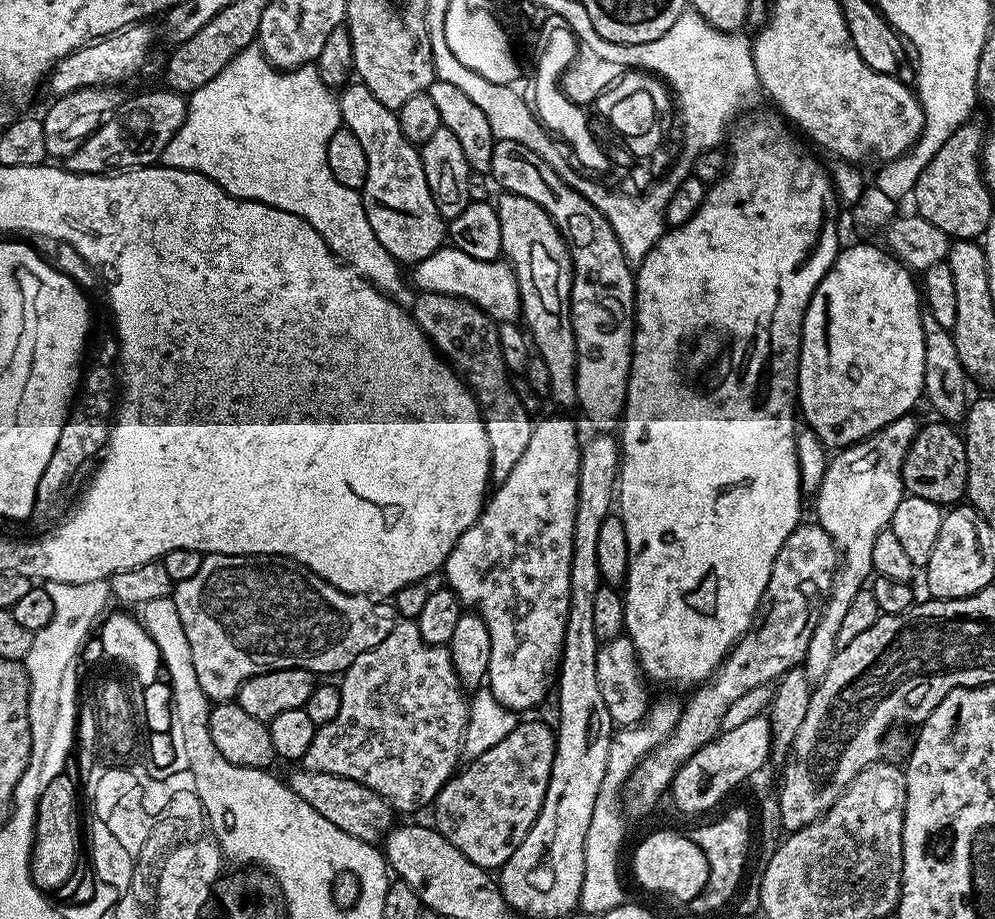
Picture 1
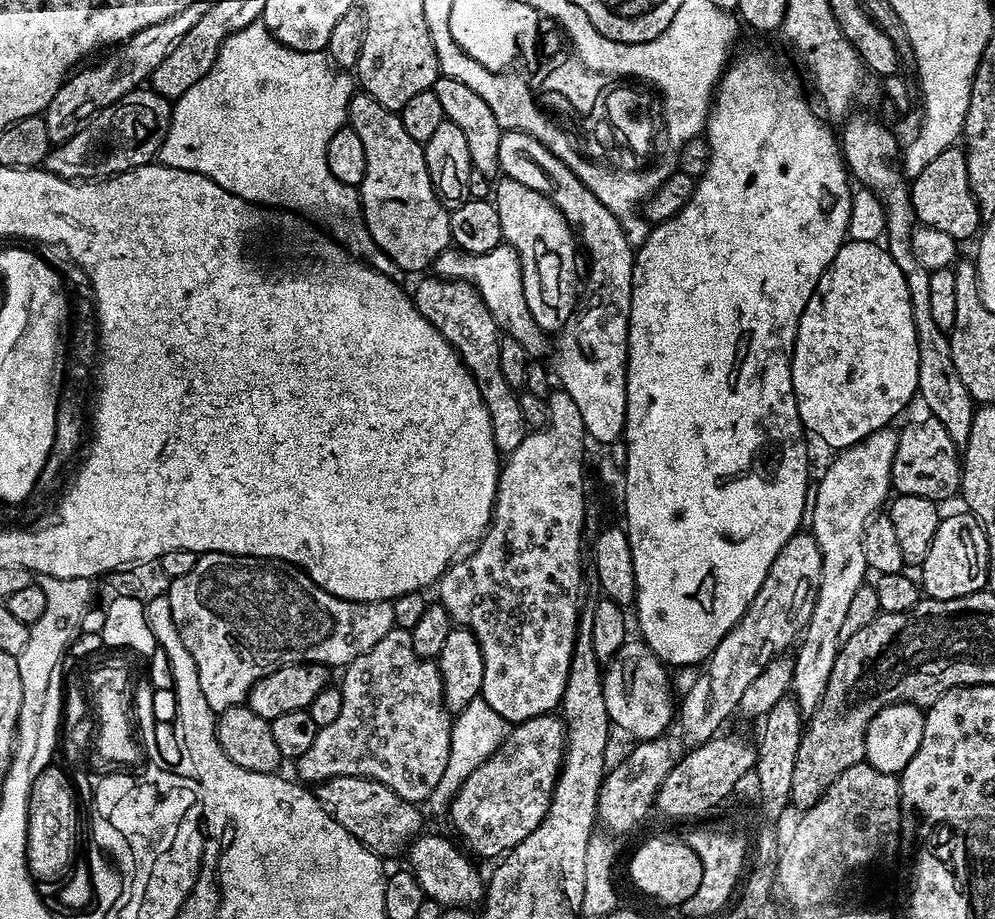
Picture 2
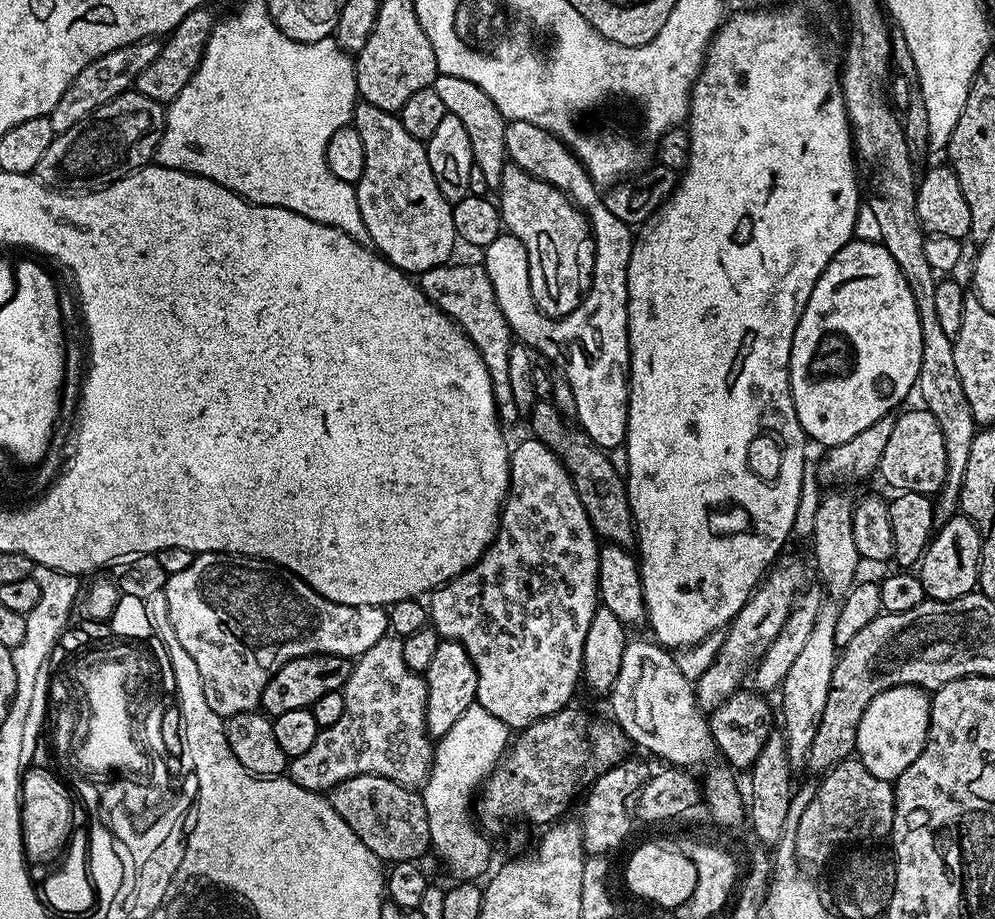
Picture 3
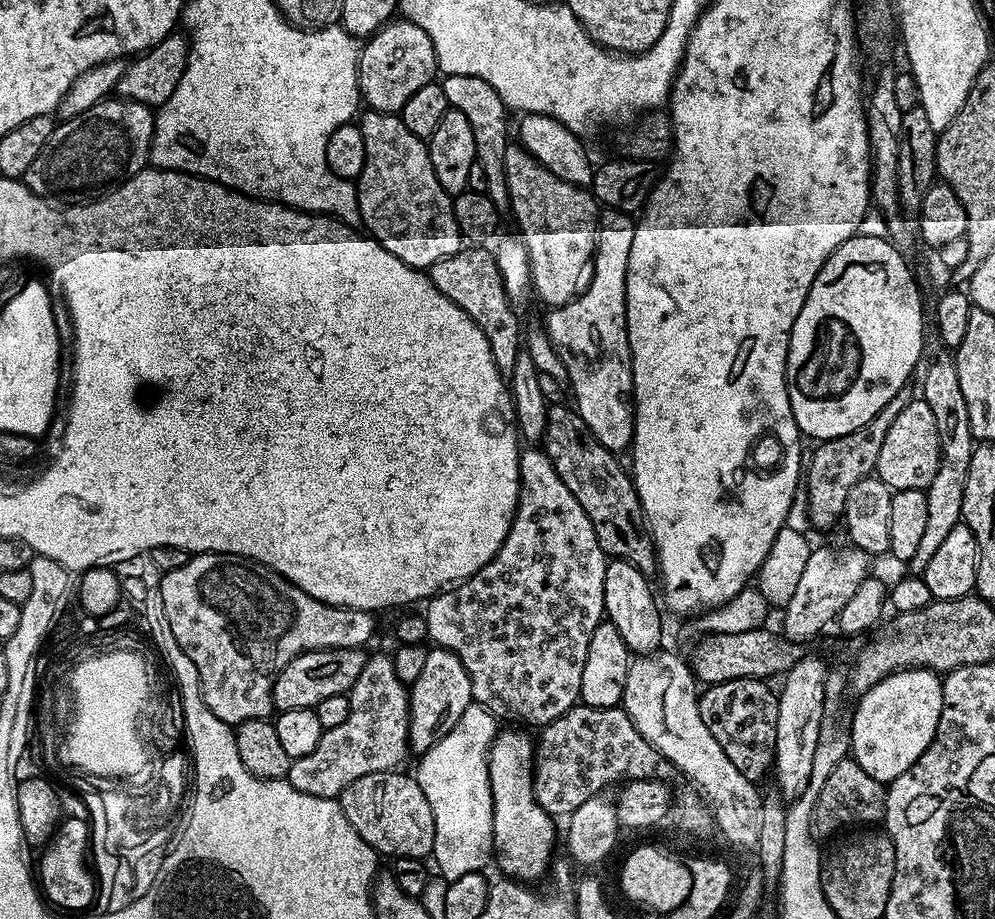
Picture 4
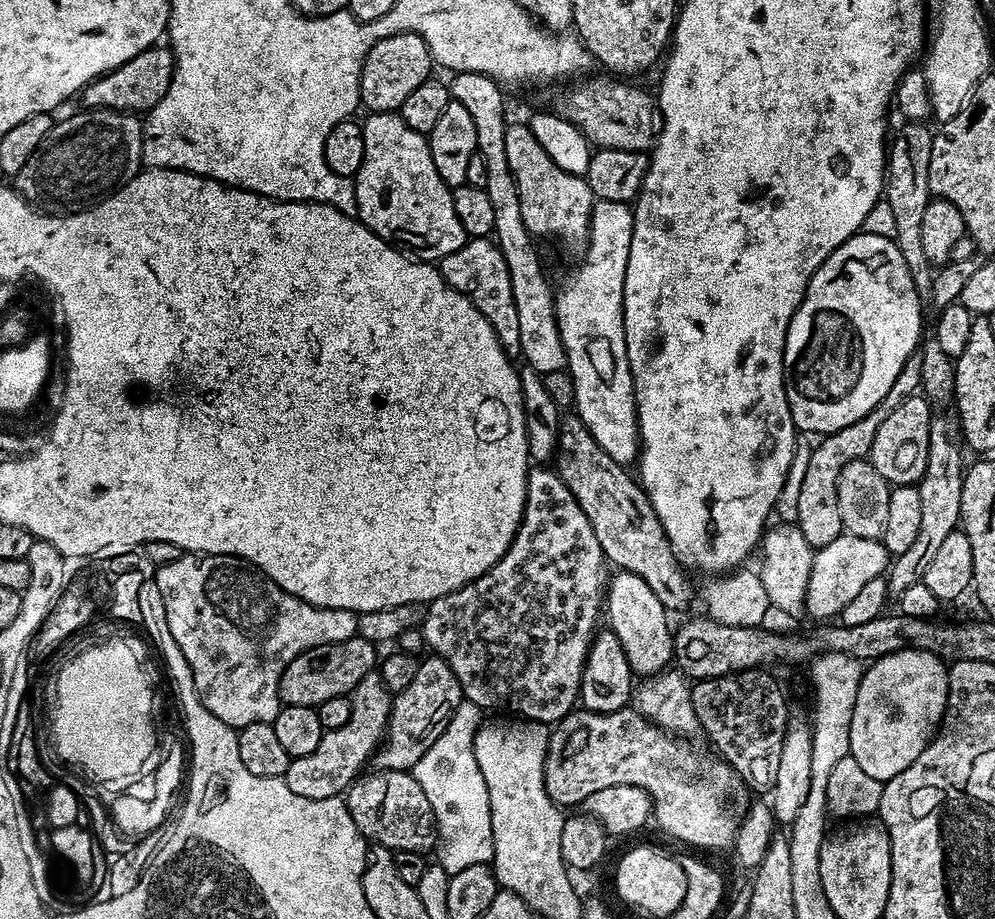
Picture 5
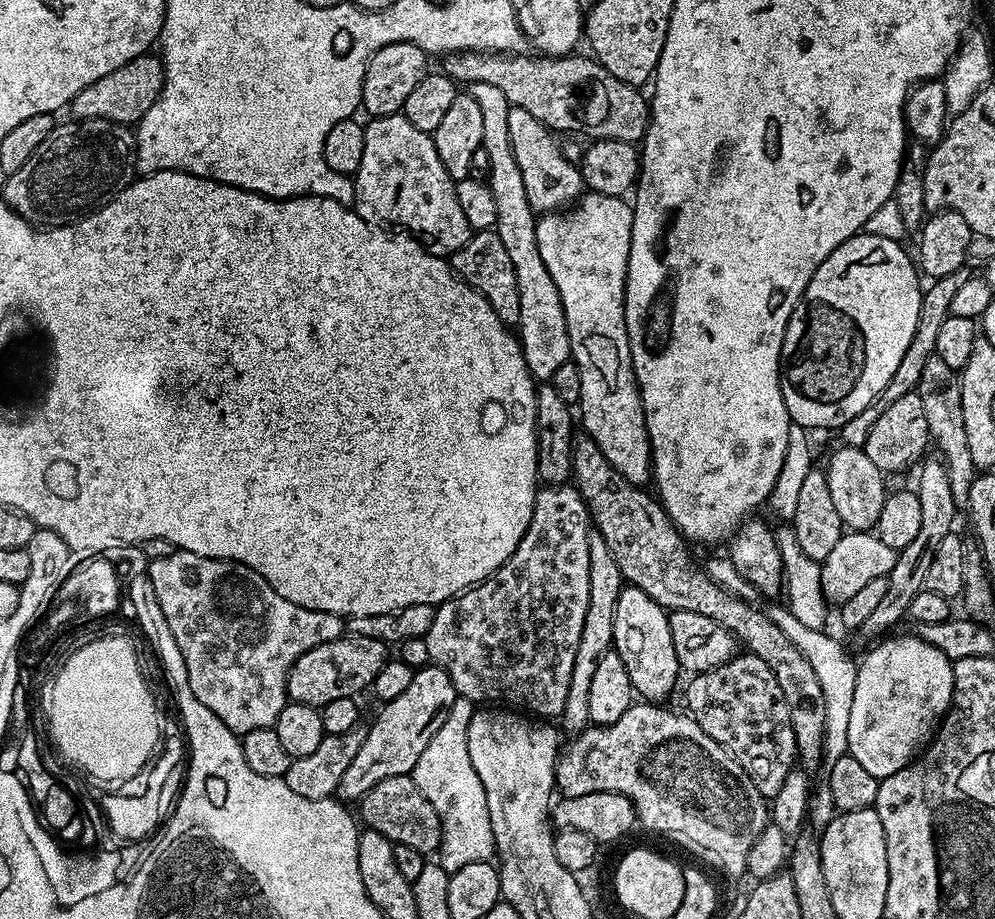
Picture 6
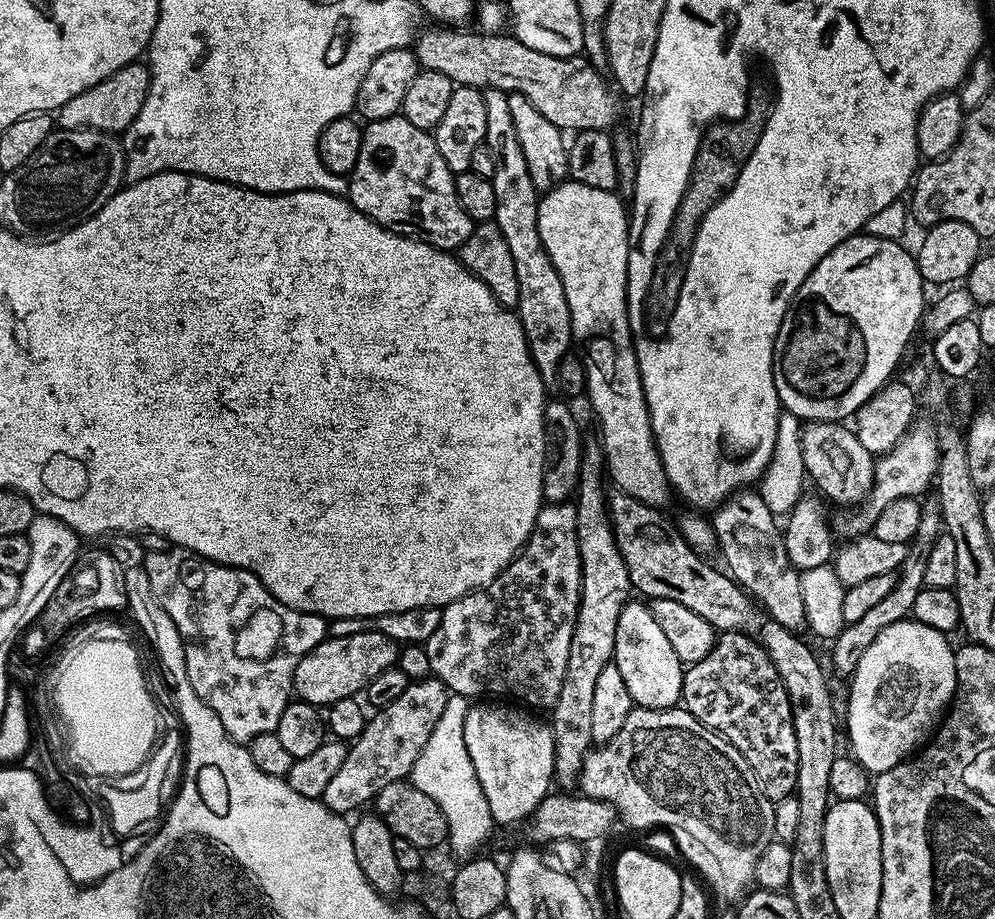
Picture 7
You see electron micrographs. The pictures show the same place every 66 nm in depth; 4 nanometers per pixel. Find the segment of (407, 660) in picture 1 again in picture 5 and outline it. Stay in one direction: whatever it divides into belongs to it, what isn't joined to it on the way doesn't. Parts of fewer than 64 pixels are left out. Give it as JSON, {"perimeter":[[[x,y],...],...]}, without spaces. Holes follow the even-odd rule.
{"perimeter":[[[372,671],[358,682],[358,686],[351,692],[352,709],[346,726],[338,726],[338,730],[324,733],[322,742],[318,742],[315,750],[310,754],[292,759],[286,774],[282,779],[294,794],[302,798],[330,798],[347,793],[354,781],[365,771],[366,765],[376,755],[388,730],[388,719],[392,713],[391,690],[380,681],[379,671]]]}

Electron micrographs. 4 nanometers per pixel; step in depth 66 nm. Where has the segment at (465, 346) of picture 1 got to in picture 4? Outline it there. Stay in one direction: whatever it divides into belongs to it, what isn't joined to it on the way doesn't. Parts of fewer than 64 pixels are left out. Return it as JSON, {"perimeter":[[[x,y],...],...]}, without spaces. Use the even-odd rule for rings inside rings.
{"perimeter":[[[464,246],[453,256],[442,258],[426,269],[428,277],[486,334],[490,342],[490,350],[494,354],[494,362],[502,373],[514,370],[514,362],[522,351],[522,332],[520,336],[520,320],[516,317],[517,309],[506,294],[506,286],[502,282],[502,274],[498,270],[498,262],[492,257],[491,251],[484,246]]]}

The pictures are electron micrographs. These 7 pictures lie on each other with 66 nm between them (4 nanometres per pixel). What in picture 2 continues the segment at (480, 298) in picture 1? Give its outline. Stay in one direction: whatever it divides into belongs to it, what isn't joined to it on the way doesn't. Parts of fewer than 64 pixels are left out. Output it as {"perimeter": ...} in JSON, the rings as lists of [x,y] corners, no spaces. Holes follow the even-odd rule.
{"perimeter":[[[501,246],[481,256],[472,256],[468,252],[449,250],[438,257],[434,265],[435,275],[443,280],[465,280],[478,290],[482,302],[486,302],[486,310],[494,318],[504,336],[517,340],[524,348],[530,350],[536,358],[544,358],[548,352],[549,333],[544,332],[534,322],[530,310],[526,306],[526,294],[522,286],[522,266],[518,254],[513,248]]]}

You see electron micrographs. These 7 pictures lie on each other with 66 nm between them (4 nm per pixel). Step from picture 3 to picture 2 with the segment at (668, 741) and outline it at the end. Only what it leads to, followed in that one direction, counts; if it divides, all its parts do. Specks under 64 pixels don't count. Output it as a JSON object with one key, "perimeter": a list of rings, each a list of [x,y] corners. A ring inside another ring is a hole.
{"perimeter":[[[629,638],[607,661],[602,672],[604,697],[609,721],[637,741],[657,739],[672,727],[674,721],[674,691],[669,669],[639,638]]]}

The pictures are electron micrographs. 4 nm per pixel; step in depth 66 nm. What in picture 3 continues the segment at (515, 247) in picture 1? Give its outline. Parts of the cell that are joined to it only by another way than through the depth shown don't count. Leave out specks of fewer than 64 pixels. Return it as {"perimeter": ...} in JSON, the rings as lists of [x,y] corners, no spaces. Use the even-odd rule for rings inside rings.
{"perimeter":[[[512,162],[505,163],[498,189],[500,222],[511,235],[518,238],[518,242],[522,242],[526,250],[530,290],[534,294],[534,302],[548,316],[559,318],[569,316],[584,301],[584,293],[592,286],[596,241],[592,238],[592,226],[588,223],[587,215],[569,200],[566,193],[559,192],[547,179],[536,176],[531,176],[526,169],[519,168]]]}

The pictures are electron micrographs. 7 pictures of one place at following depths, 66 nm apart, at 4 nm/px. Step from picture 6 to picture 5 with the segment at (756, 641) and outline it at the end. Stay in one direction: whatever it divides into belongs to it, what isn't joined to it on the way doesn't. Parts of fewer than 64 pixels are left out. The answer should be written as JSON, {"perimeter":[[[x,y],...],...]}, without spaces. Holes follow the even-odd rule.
{"perimeter":[[[574,412],[570,413],[567,413],[560,421],[556,471],[566,482],[567,488],[574,494],[575,500],[582,506],[587,521],[590,522],[591,529],[594,530],[594,536],[602,547],[605,559],[611,565],[612,563],[616,565],[614,567],[617,569],[637,574],[638,578],[642,578],[650,590],[657,595],[658,602],[661,602],[662,606],[669,612],[686,609],[691,600],[695,599],[696,592],[695,589],[692,590],[683,565],[673,554],[673,548],[665,536],[665,531],[658,521],[658,516],[654,512],[651,502],[649,502],[648,495],[645,494],[640,482],[624,470],[625,465],[612,458],[598,444],[596,436],[590,434],[589,428],[582,422],[580,416]]]}

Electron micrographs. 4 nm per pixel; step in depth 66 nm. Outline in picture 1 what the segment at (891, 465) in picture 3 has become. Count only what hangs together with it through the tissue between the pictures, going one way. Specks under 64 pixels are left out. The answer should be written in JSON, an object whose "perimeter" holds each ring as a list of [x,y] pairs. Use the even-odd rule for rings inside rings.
{"perimeter":[[[935,422],[919,429],[904,459],[902,482],[907,495],[926,498],[941,506],[956,506],[968,490],[968,467],[963,435],[951,423]]]}

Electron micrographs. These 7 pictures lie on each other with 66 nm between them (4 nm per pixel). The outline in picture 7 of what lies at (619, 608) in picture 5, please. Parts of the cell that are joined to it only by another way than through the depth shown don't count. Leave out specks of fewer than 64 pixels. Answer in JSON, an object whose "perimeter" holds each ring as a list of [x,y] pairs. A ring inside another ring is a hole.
{"perimeter":[[[629,599],[622,614],[618,614],[618,634],[614,634],[614,663],[618,666],[622,679],[626,682],[626,690],[630,690],[630,698],[637,708],[675,708],[682,700],[685,665],[680,662],[674,652],[665,631],[658,626],[657,619],[647,603],[639,604],[639,599]]]}

